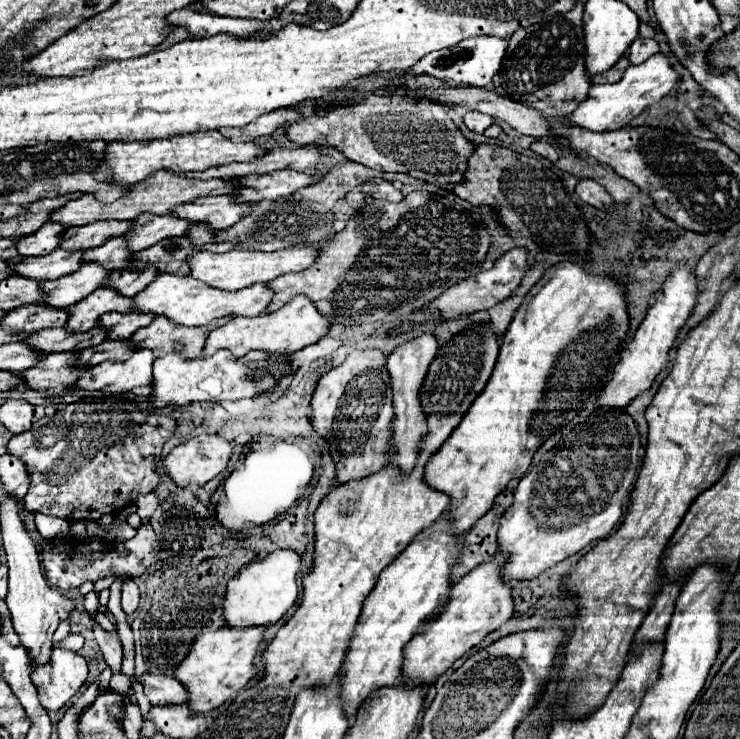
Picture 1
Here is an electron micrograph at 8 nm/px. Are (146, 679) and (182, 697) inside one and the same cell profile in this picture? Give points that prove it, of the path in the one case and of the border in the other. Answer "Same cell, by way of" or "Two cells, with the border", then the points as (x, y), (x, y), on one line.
Same cell, by way of (153, 682)

